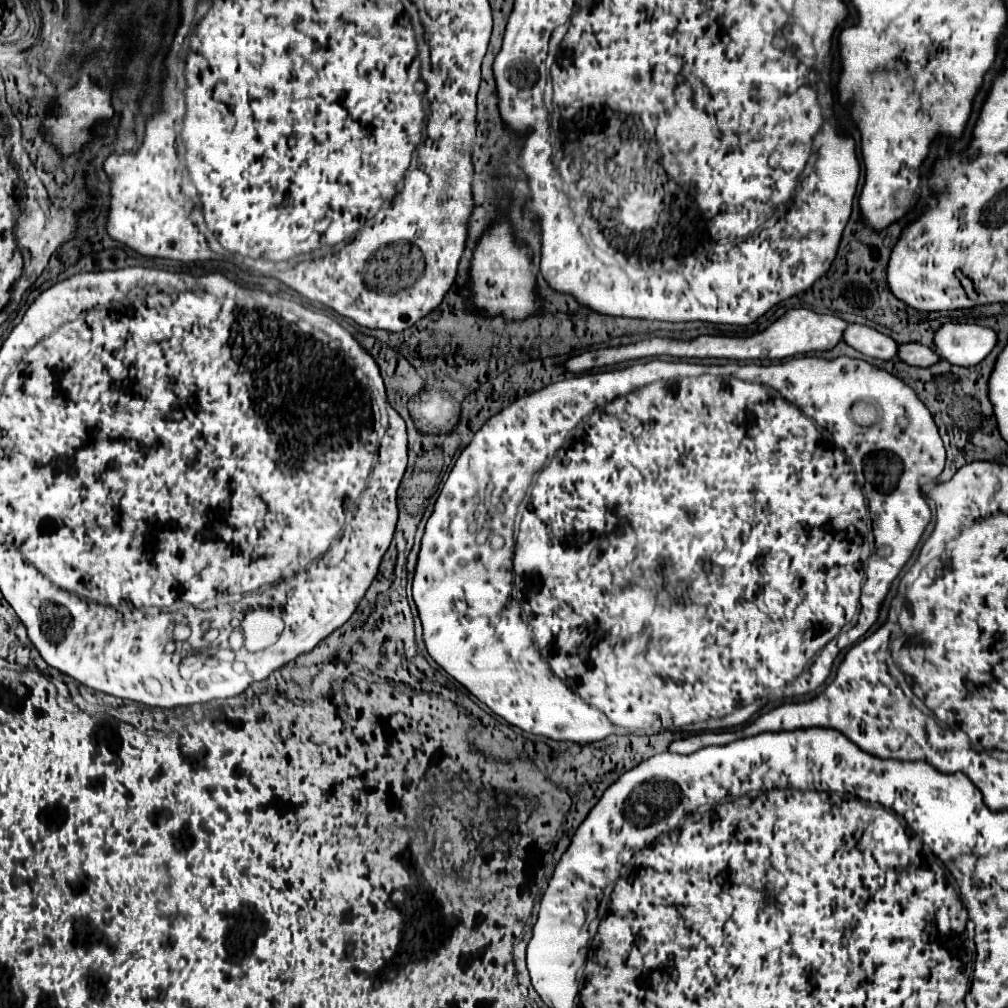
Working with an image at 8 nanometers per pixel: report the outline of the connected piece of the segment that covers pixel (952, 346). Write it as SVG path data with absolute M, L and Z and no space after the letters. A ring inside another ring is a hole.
M944 324L938 328L936 352L958 366L974 366L982 362L998 342L994 330L976 324Z

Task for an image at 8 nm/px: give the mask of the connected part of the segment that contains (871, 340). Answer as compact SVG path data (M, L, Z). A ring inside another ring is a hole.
M850 324L844 332L844 342L848 342L854 350L870 358L880 358L880 360L898 358L898 342L868 326Z

